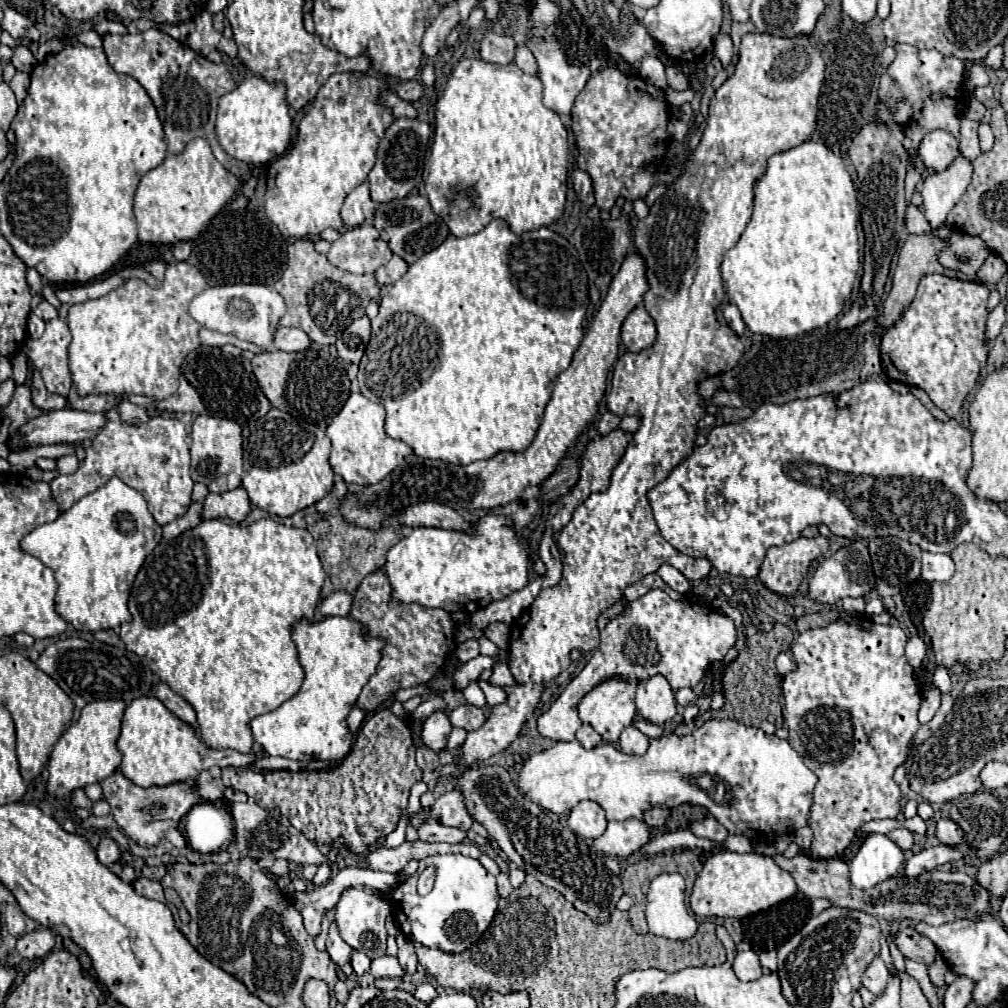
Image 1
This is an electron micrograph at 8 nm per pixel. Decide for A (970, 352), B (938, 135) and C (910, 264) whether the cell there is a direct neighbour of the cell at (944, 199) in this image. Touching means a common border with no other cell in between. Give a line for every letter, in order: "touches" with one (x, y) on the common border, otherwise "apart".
A: apart
B: touches (946, 167)
C: touches (939, 224)

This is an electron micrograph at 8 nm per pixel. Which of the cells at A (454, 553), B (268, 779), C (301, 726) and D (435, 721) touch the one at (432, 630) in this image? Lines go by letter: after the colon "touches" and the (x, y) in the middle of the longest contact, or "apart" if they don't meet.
A: touches (410, 602)
B: touches (377, 708)
C: touches (379, 656)
D: apart

